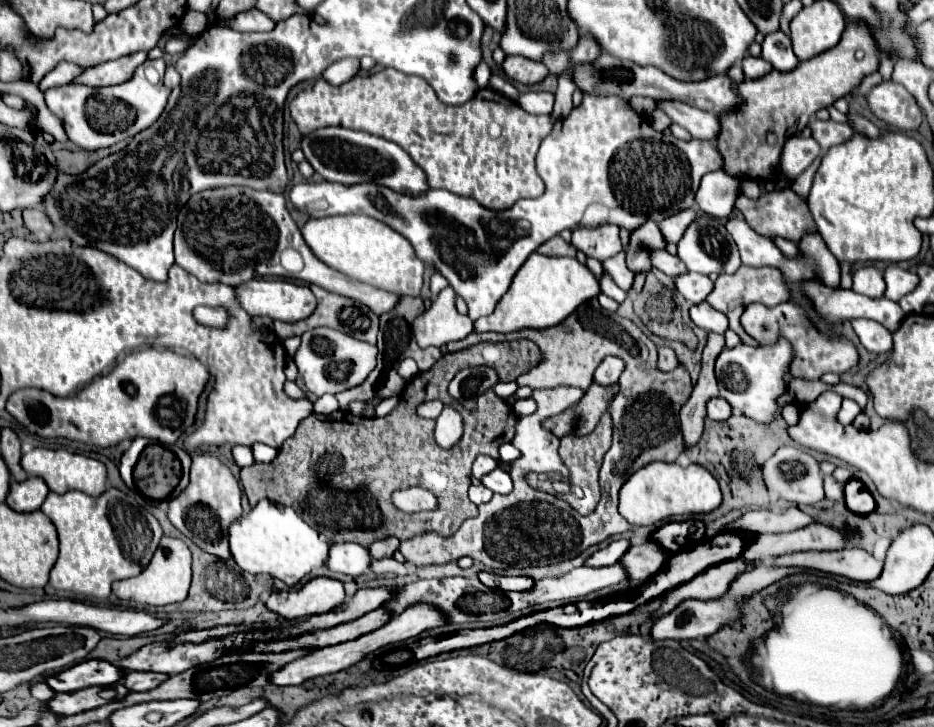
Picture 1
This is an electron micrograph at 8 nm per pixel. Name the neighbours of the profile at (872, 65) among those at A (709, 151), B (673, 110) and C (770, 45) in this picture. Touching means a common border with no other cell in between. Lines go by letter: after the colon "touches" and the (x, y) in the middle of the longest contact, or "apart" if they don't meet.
A: touches (720, 153)
B: touches (720, 128)
C: touches (788, 70)

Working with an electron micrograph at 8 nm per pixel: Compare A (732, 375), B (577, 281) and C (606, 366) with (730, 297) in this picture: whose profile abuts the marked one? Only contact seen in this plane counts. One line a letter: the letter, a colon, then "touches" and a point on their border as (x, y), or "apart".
A: touches (749, 345)
B: apart
C: apart

